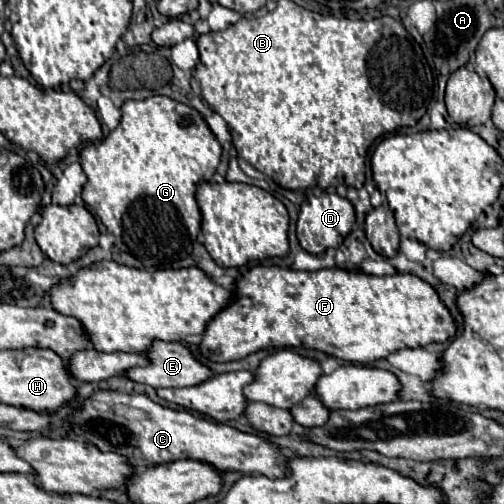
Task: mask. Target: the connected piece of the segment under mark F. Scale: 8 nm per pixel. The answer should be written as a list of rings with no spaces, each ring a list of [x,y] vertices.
[[[257,265],[237,279],[235,301],[207,325],[201,349],[211,361],[225,363],[261,349],[307,347],[367,365],[407,347],[447,343],[455,335],[457,321],[439,293],[417,275],[373,277],[345,267],[309,273]]]

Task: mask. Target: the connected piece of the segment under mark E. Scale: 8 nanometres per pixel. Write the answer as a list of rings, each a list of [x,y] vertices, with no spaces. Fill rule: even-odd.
[[[155,341],[147,351],[149,365],[133,367],[125,375],[133,381],[159,387],[193,387],[213,377],[213,371],[201,363],[183,343]]]

